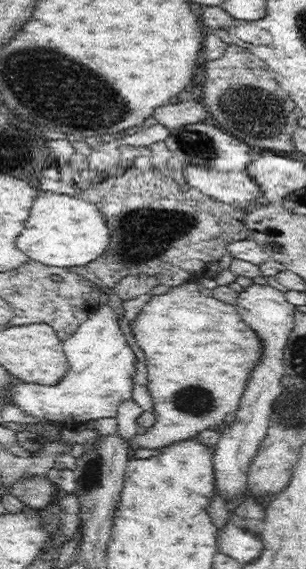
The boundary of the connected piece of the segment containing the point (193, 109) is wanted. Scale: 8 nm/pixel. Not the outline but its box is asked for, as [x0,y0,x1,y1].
[153,101,208,131]

